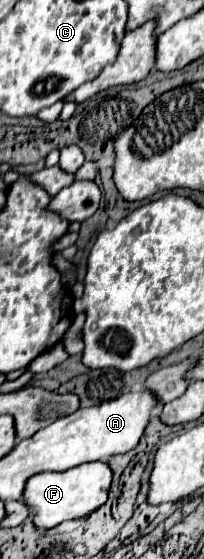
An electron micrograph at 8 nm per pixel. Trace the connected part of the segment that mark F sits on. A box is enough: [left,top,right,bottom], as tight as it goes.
[22,462,112,530]

